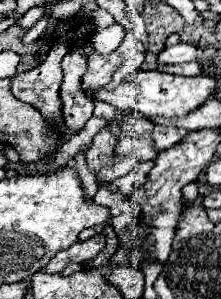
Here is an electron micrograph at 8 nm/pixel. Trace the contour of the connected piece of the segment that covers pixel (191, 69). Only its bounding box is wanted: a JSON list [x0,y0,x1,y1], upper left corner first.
[162,62,202,76]

